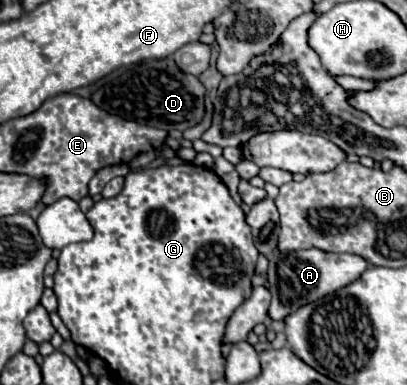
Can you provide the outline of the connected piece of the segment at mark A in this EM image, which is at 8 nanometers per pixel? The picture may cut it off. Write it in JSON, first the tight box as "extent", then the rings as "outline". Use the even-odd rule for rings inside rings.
{"extent":[269,248,367,320],"outline":[[[317,248],[299,250],[299,252],[275,252],[269,258],[269,292],[271,292],[271,306],[269,316],[271,320],[283,320],[287,314],[293,314],[299,306],[307,302],[315,302],[351,282],[355,282],[367,268],[367,262],[357,254],[333,254],[323,252]]]}

